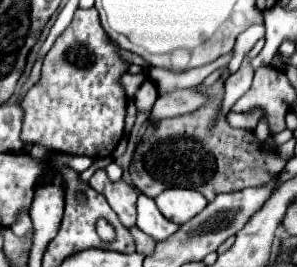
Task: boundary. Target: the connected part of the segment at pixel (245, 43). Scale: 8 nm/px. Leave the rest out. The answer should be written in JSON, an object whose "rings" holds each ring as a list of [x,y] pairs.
{"rings":[[[250,26],[248,30],[244,30],[244,32],[238,36],[238,40],[236,40],[236,44],[234,44],[234,50],[232,50],[232,60],[230,60],[230,64],[228,64],[228,68],[230,68],[232,74],[240,68],[242,60],[246,58],[246,54],[254,48],[254,44],[256,44],[260,38],[264,38],[264,26]]]}

